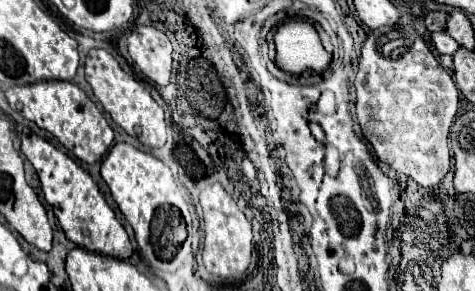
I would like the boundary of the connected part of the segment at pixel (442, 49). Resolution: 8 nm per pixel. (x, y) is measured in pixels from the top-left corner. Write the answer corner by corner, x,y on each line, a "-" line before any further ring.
445,30
431,34
431,42
433,42
435,48
439,50
439,54
453,54
453,52
457,52
457,48
459,48
459,44
457,44

